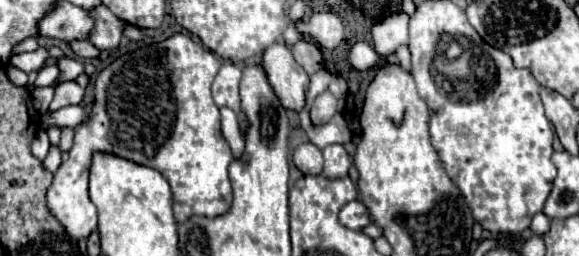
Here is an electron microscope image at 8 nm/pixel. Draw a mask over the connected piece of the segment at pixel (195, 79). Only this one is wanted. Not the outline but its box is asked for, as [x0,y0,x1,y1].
[46,34,232,238]

